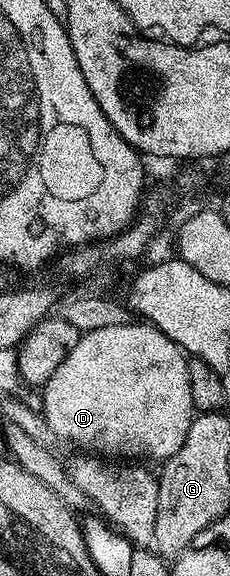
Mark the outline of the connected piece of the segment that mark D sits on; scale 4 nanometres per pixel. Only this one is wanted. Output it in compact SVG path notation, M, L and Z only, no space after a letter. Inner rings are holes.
M133 321L126 325L110 325L110 329L85 331L81 334L78 345L74 345L74 349L70 349L70 353L62 361L62 365L58 365L58 369L54 369L54 373L43 385L44 407L42 406L42 414L44 420L50 425L50 429L54 429L57 440L63 441L65 439L66 442L81 447L84 450L81 452L95 453L100 457L115 457L120 461L148 461L144 459L167 461L174 453L178 453L178 449L182 449L182 441L186 441L186 433L194 418L194 408L190 397L188 360L189 356L181 347L174 341L170 341L170 337L163 335L157 327L147 321Z

